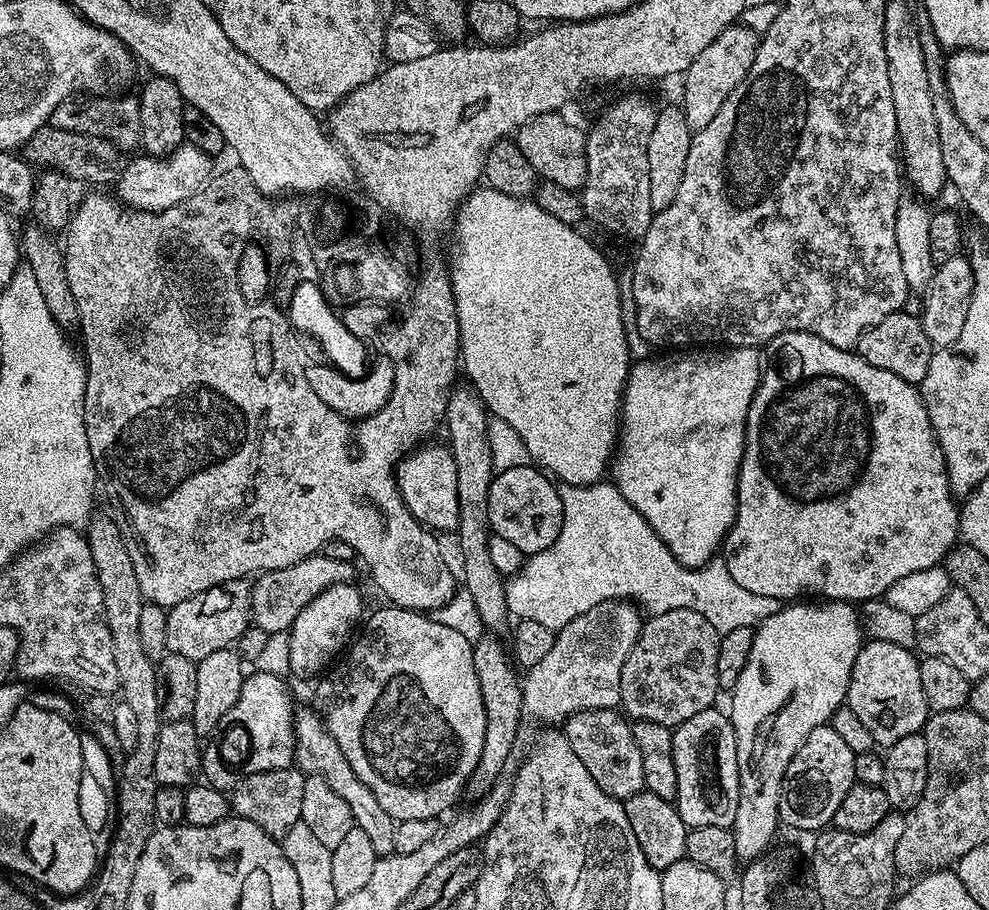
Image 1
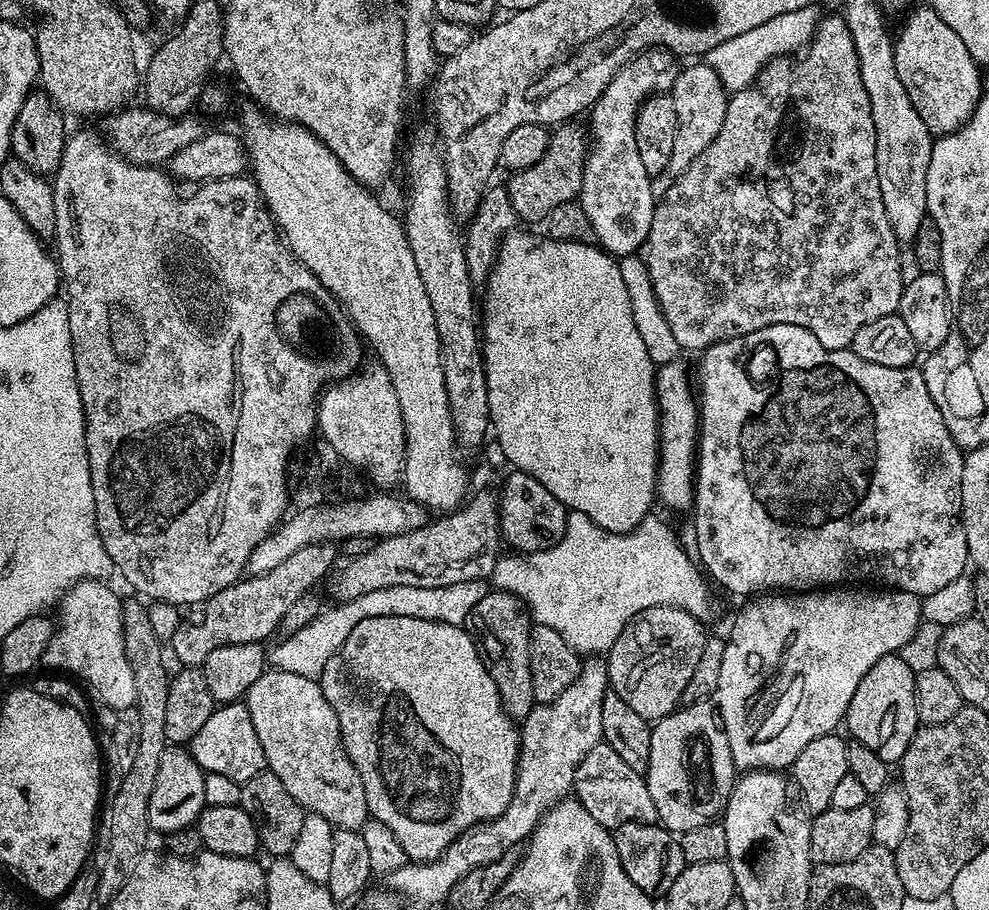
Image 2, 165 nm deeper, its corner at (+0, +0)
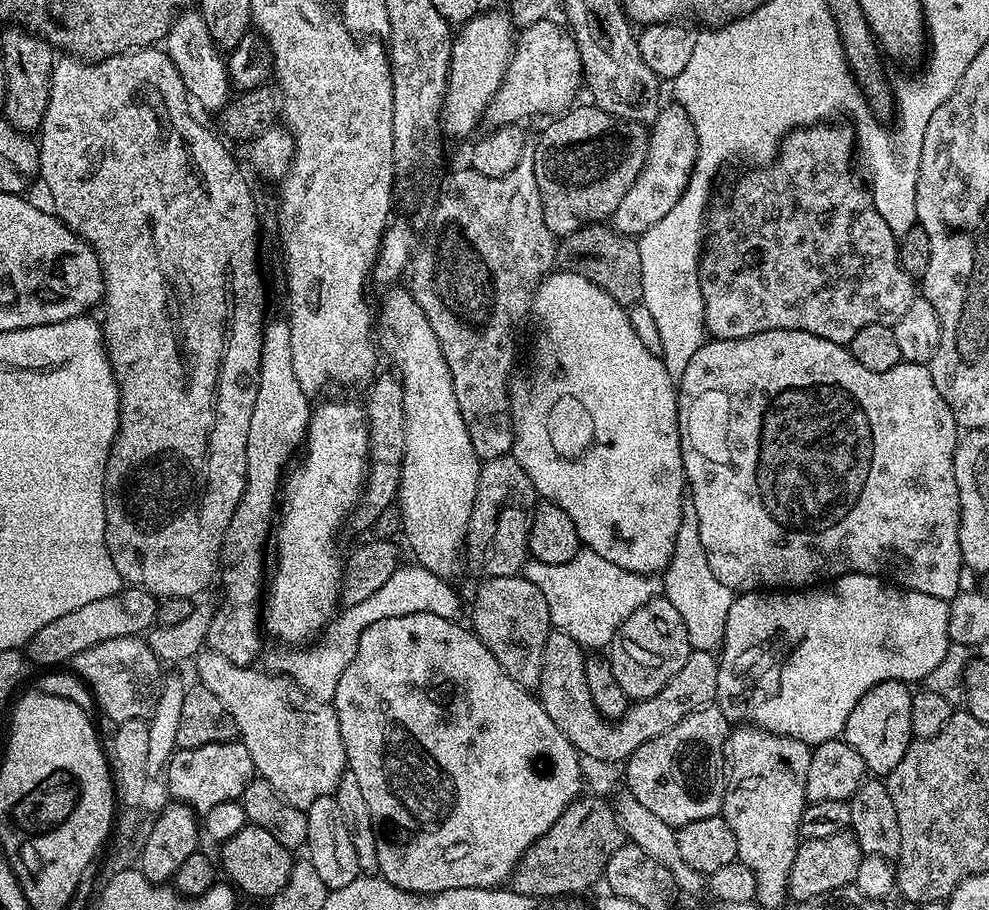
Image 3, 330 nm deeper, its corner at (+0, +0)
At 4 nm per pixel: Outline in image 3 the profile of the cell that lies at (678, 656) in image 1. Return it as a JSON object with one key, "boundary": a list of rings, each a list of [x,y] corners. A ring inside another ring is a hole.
{"boundary":[[[654,598],[634,610],[634,614],[622,622],[610,645],[614,678],[618,678],[618,686],[626,690],[632,702],[648,700],[658,694],[658,690],[662,690],[662,686],[666,686],[666,682],[670,682],[670,678],[674,678],[674,674],[686,666],[692,653],[693,648],[688,641],[682,616],[665,598]]]}

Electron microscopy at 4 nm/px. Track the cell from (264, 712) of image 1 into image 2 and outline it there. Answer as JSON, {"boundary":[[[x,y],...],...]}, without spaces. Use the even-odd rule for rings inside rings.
{"boundary":[[[233,702],[213,707],[210,718],[198,734],[190,742],[190,751],[194,762],[205,774],[226,774],[226,778],[234,778],[234,782],[245,784],[254,774],[265,771],[266,765],[262,746],[258,743],[258,734],[254,730],[254,722],[250,722],[250,710],[247,703]]]}

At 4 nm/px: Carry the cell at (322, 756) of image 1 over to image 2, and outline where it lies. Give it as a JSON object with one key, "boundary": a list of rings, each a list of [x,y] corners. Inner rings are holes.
{"boundary":[[[265,670],[250,686],[246,697],[250,710],[250,722],[254,722],[254,730],[258,734],[258,743],[262,746],[262,754],[267,771],[273,772],[286,786],[290,798],[297,800],[309,813],[317,812],[336,828],[359,830],[370,818],[366,790],[362,786],[362,778],[350,762],[344,749],[342,734],[338,726],[338,714],[334,714],[334,706],[326,702],[326,694],[319,683],[310,678],[302,678],[302,674]]]}

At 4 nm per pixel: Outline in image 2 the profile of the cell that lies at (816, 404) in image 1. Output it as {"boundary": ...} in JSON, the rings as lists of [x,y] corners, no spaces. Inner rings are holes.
{"boundary":[[[779,324],[778,326],[766,326],[762,330],[754,330],[750,334],[742,334],[738,338],[723,340],[717,344],[711,344],[709,348],[703,349],[700,360],[700,392],[698,388],[698,451],[696,454],[696,471],[694,473],[694,495],[690,509],[690,524],[696,529],[697,548],[695,555],[702,565],[703,571],[713,581],[717,580],[728,592],[736,596],[751,597],[753,594],[764,594],[769,590],[787,590],[789,593],[806,592],[809,590],[824,590],[829,586],[852,586],[855,580],[861,580],[864,586],[883,586],[888,590],[899,590],[909,592],[918,597],[934,594],[934,590],[942,590],[954,578],[965,575],[969,567],[968,547],[966,546],[966,530],[964,519],[960,517],[962,510],[962,466],[964,465],[965,453],[950,438],[950,430],[946,430],[946,422],[942,422],[942,414],[938,406],[934,406],[934,398],[930,398],[930,390],[926,390],[926,378],[919,367],[891,368],[890,366],[874,366],[874,362],[866,362],[866,358],[858,358],[848,348],[830,350],[810,334],[802,326],[790,326]]]}

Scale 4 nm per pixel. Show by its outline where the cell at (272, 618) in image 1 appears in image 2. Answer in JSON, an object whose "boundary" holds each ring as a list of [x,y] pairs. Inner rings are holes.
{"boundary":[[[495,491],[469,495],[466,503],[439,517],[437,524],[427,522],[420,529],[396,537],[377,539],[372,549],[361,557],[347,561],[340,573],[331,577],[332,592],[337,601],[353,600],[370,590],[386,590],[386,586],[448,586],[454,582],[471,580],[487,581],[492,575],[496,561],[502,555],[502,537],[500,534],[500,502]]]}

